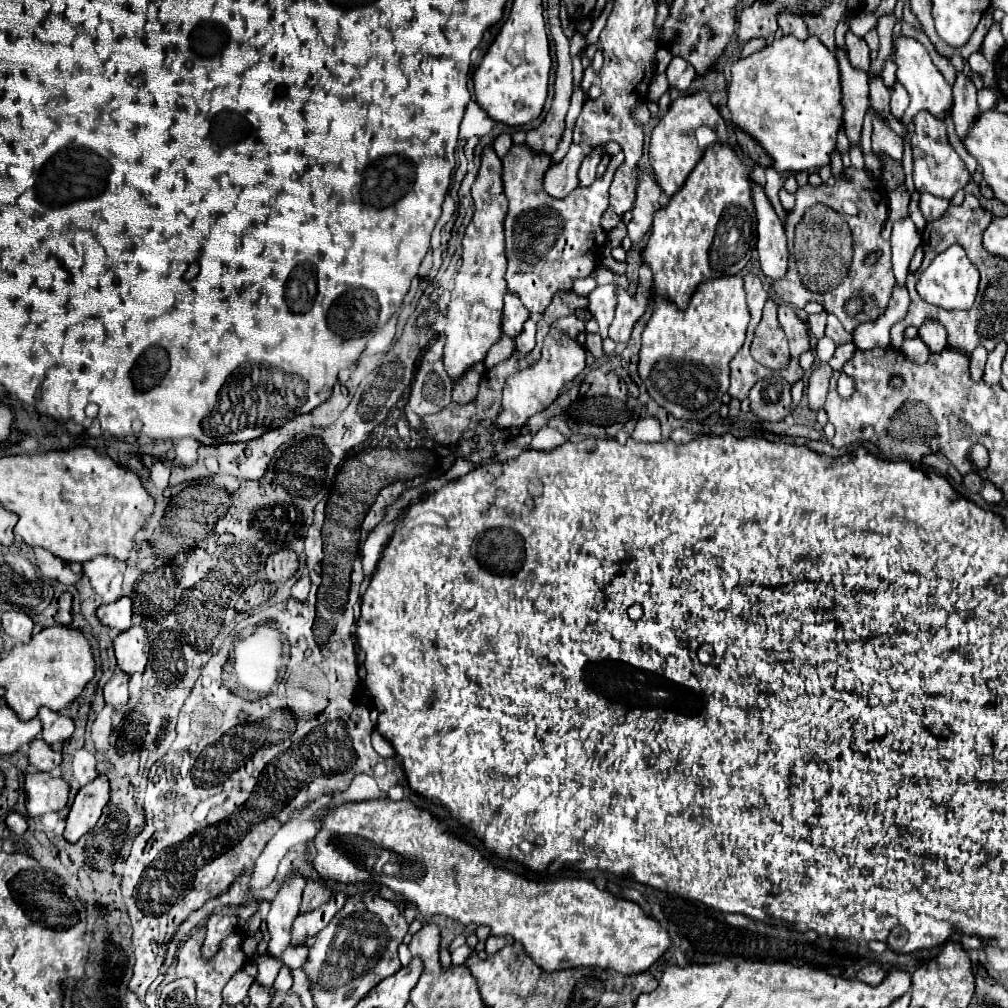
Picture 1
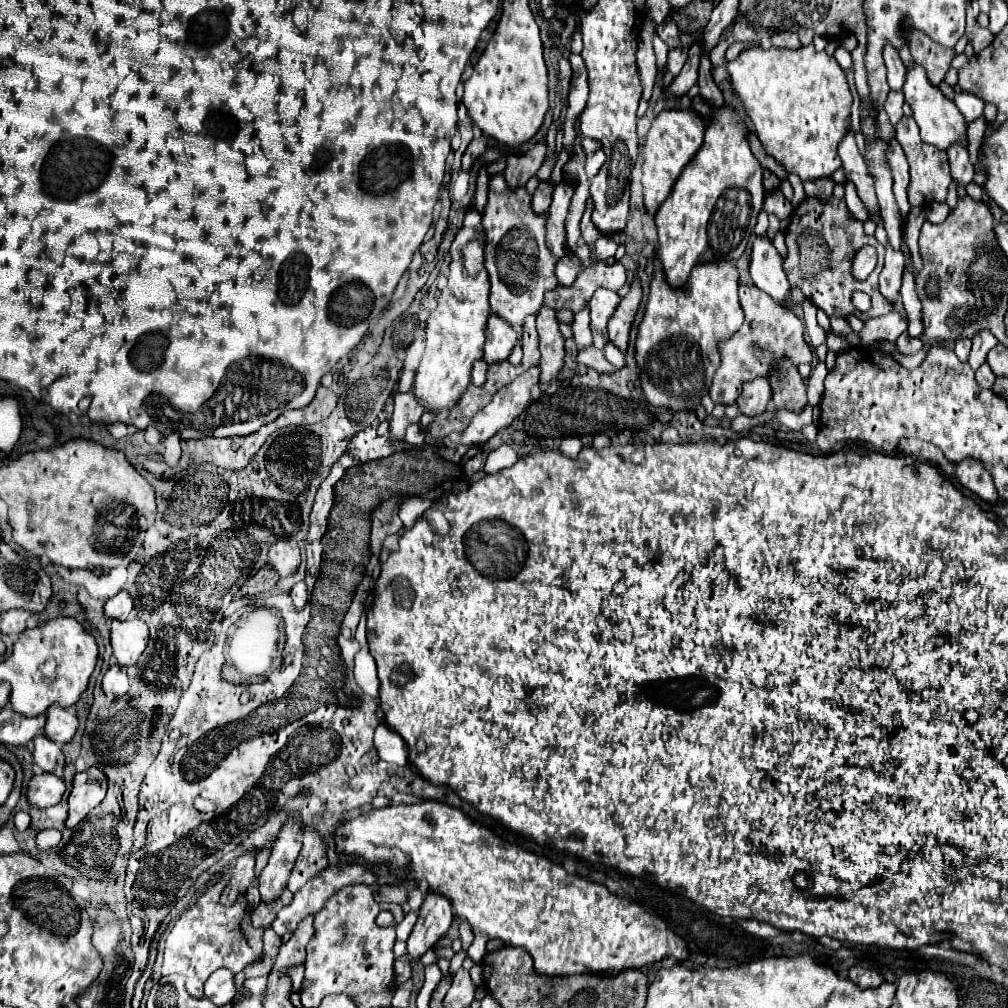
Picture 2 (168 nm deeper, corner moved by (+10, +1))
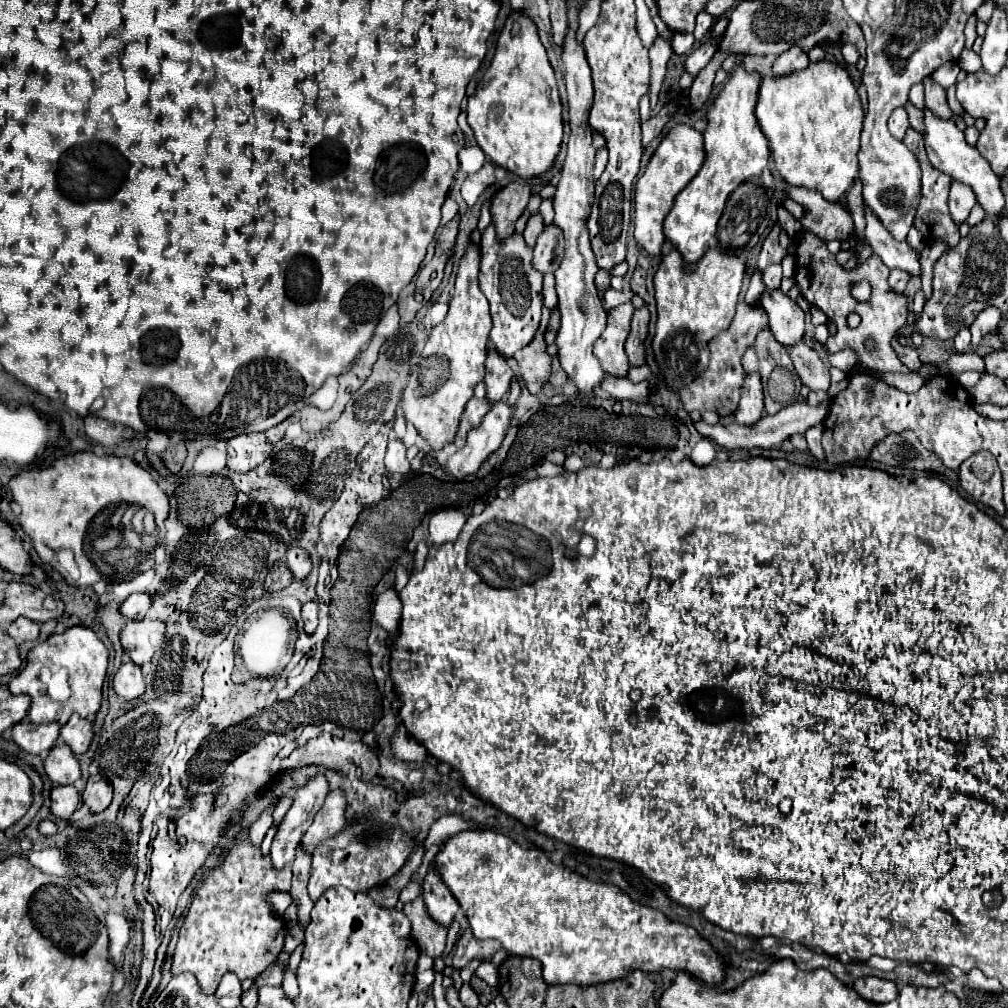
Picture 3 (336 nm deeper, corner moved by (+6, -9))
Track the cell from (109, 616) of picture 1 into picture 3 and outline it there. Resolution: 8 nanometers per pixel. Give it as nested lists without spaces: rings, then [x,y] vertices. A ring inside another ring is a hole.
[[[133,593],[125,599],[125,603],[119,607],[119,611],[127,619],[143,619],[149,607],[151,607],[151,597],[149,595]]]

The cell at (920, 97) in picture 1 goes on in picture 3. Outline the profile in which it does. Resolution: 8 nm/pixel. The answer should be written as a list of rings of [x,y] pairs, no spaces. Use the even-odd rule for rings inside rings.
[[[923,109],[925,113],[925,151],[929,161],[933,163],[933,167],[937,167],[939,171],[951,175],[953,179],[967,183],[973,187],[975,195],[977,195],[977,203],[981,203],[981,207],[985,209],[985,213],[997,217],[1003,213],[1003,193],[999,187],[999,177],[993,173],[993,169],[989,169],[987,161],[977,153],[977,149],[973,145],[969,145],[965,141],[965,135],[961,129],[957,129],[957,125],[951,119],[941,119],[937,115],[933,115],[929,109]]]

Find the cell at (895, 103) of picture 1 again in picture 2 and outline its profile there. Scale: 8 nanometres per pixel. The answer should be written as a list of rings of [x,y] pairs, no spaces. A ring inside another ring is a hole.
[[[891,91],[889,93],[889,97],[887,97],[887,101],[885,101],[885,111],[887,111],[887,115],[889,115],[889,119],[891,119],[891,123],[893,125],[897,125],[899,123],[899,119],[903,117],[903,93],[901,91]]]

